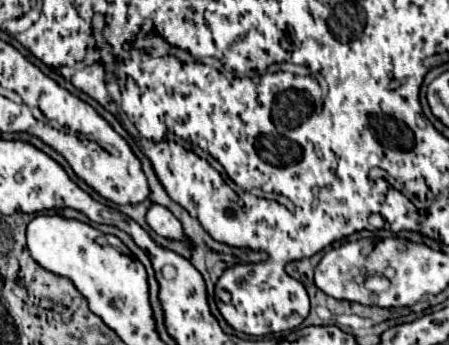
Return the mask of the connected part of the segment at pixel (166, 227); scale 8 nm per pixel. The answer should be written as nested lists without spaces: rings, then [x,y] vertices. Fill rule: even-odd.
[[[151,205],[147,215],[145,215],[145,221],[161,237],[167,237],[167,239],[185,239],[179,219],[175,215],[171,215],[171,211],[167,211],[167,207]]]

